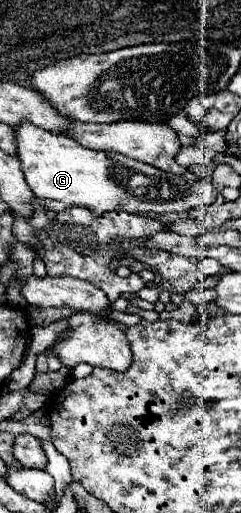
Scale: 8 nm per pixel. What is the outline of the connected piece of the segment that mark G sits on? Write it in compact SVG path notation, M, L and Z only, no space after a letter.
M22 122L22 126L16 128L16 142L24 178L40 206L46 210L60 212L72 206L82 206L96 214L110 210L124 210L130 214L168 214L186 212L196 206L212 206L218 198L218 190L210 178L188 182L184 176L166 174L146 162L126 158L118 152L86 148L66 134L52 134L32 122Z

